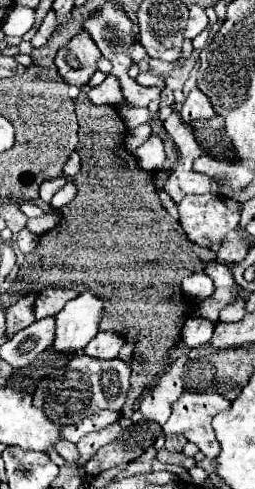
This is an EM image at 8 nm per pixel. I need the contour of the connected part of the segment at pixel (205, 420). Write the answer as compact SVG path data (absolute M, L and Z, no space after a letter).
M185 391L177 403L173 403L173 413L163 425L163 433L179 433L187 441L195 443L205 457L215 459L221 453L221 445L215 439L211 427L213 417L219 411L229 409L231 403L217 393L189 393Z

